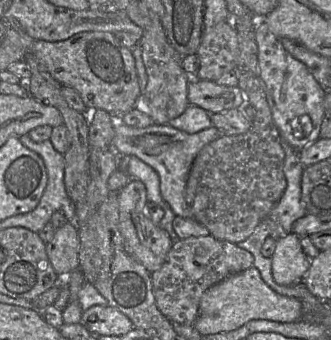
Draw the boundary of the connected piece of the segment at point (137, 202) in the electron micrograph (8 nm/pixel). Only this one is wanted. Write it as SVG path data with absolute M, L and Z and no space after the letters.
M132 178L130 182L117 193L118 199L118 229L122 236L124 246L129 255L141 263L151 274L161 268L173 240L169 233L160 228L148 218L144 209L148 203L145 185L138 179Z

